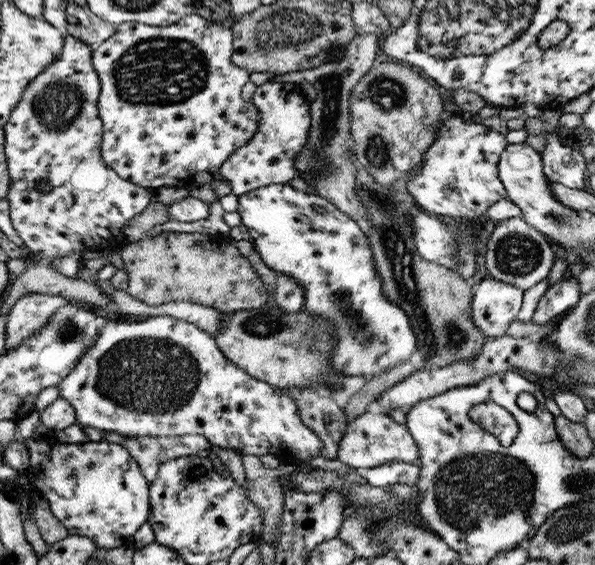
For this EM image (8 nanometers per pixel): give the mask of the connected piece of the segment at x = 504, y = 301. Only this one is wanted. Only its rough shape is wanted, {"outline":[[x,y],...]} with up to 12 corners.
{"outline":[[483,279],[472,293],[474,325],[505,335],[524,290]]}

